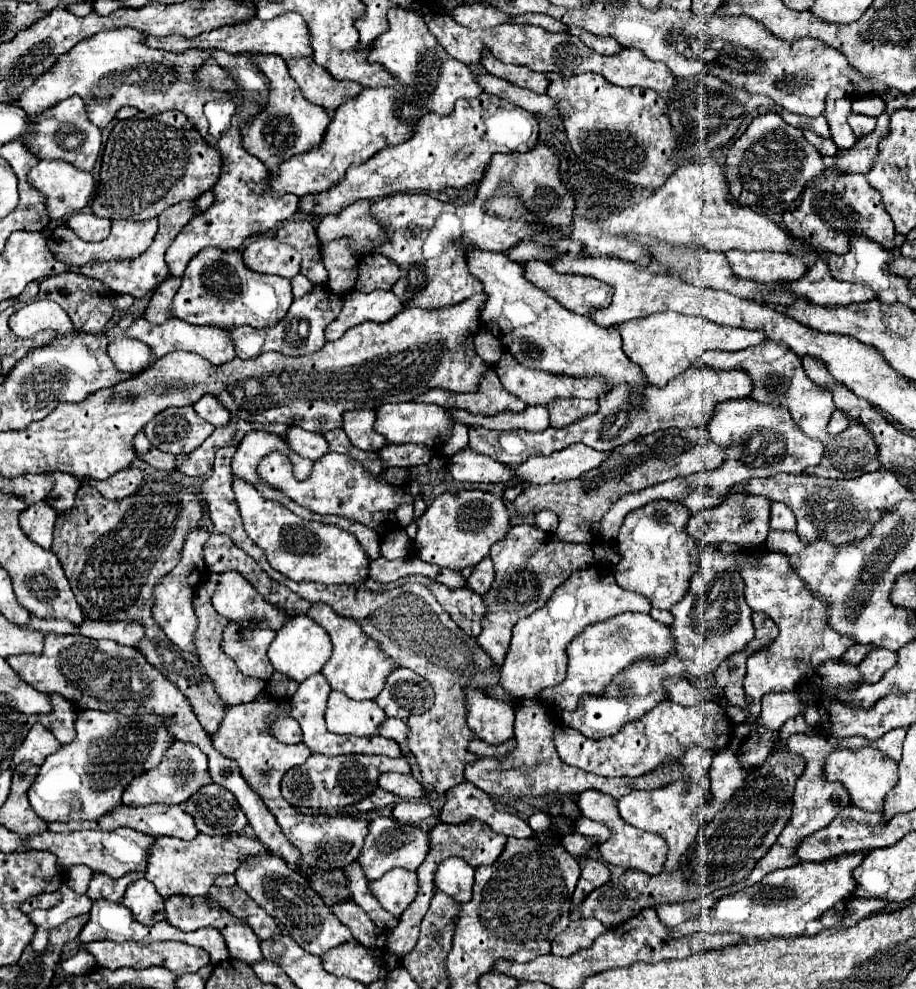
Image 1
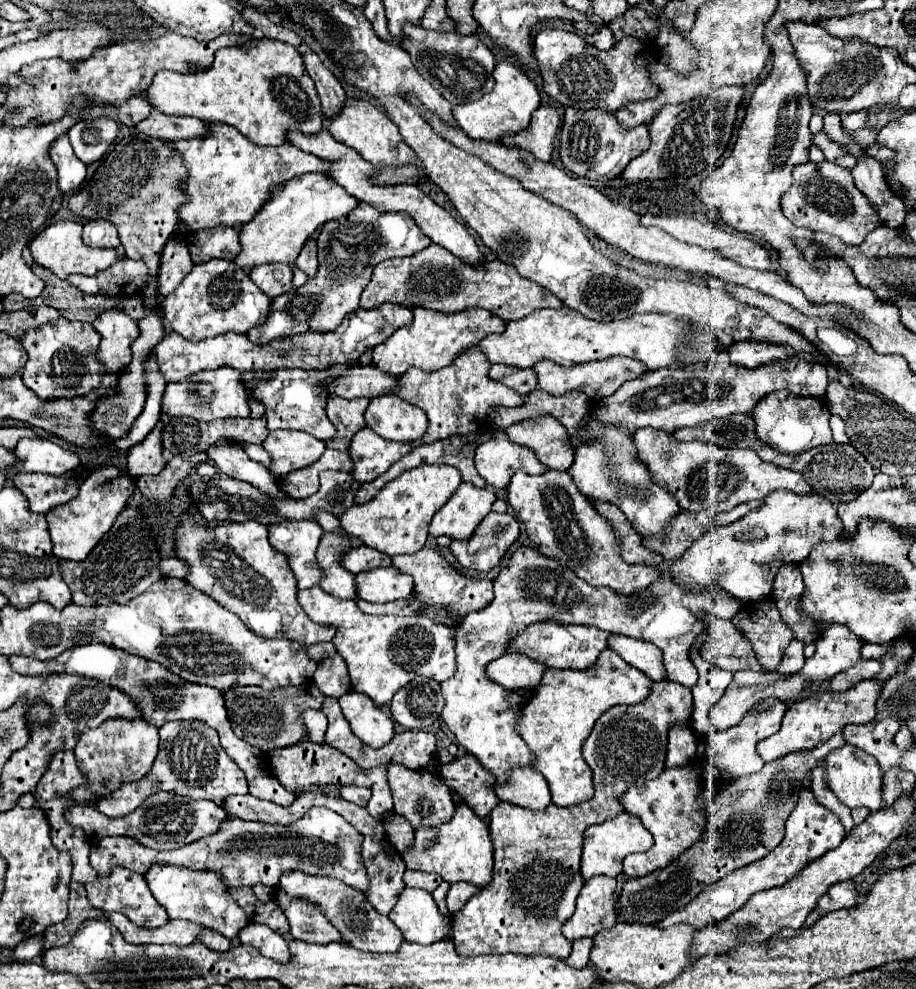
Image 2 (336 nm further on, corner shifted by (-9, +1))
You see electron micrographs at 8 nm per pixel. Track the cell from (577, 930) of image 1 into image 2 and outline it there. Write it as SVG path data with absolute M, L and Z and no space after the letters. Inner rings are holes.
M584 937L584 939L576 939L570 957L564 959L566 965L572 965L576 969L584 969L590 961L590 949L592 949L592 939Z

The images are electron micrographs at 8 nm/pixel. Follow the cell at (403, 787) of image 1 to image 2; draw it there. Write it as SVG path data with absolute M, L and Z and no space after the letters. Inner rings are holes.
M392 763L386 765L386 777L394 797L394 811L404 819L408 819L414 831L420 827L438 827L442 823L448 823L454 817L456 805L452 801L452 793L438 775L430 771L412 771L404 765Z

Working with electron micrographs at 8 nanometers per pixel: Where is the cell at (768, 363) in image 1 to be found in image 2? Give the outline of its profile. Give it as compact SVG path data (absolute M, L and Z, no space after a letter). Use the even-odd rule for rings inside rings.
M738 341L728 347L728 355L732 363L754 369L770 363L772 359L788 359L792 351L788 351L784 345L772 345L766 341Z

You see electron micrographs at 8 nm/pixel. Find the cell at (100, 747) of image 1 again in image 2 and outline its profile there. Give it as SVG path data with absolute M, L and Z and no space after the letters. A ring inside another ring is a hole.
M108 719L102 721L96 729L86 729L74 749L76 761L82 773L88 777L88 787L78 787L72 793L72 801L86 805L86 801L96 803L110 793L114 793L122 783L142 779L158 755L158 727L144 719Z

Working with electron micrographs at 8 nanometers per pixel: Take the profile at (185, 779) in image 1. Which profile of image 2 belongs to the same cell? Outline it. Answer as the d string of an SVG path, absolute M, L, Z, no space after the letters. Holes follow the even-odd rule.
M170 721L160 727L160 751L148 775L140 781L132 781L110 793L96 805L96 809L108 817L124 817L144 803L152 793L168 791L190 799L210 799L222 803L230 795L246 795L248 783L244 771L224 753L218 733L204 721Z

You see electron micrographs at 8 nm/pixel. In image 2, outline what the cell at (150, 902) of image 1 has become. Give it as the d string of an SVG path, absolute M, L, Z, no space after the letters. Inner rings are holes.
M112 869L112 877L98 877L84 887L94 909L102 909L104 913L118 911L138 927L162 927L164 923L168 923L168 913L164 913L164 907L154 901L146 879L140 877L140 873L132 873L128 869Z

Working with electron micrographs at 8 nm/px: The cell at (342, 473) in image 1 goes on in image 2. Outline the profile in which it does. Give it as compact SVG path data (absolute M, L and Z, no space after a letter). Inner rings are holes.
M420 465L384 485L384 489L380 489L372 501L364 505L352 505L340 517L342 529L352 537L358 537L364 545L378 549L386 555L416 553L426 545L432 515L452 497L460 483L462 479L456 467Z

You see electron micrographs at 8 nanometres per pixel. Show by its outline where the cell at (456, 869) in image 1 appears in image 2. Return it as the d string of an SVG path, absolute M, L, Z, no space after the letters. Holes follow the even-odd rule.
M454 883L454 885L450 887L450 891L448 891L448 897L446 897L450 915L458 913L458 911L462 909L462 905L468 903L468 899L470 899L472 895L476 895L478 891L480 891L480 889L478 889L476 885L470 885L470 883Z

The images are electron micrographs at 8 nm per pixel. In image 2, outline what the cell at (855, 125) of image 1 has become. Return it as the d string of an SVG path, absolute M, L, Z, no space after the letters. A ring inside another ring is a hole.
M866 111L842 115L842 127L844 127L846 131L856 131L856 129L864 127L864 121L866 121Z

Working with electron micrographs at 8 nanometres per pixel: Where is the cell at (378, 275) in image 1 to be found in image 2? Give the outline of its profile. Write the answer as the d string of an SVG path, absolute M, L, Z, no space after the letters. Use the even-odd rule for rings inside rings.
M432 243L416 255L402 259L388 259L374 267L372 281L360 297L362 309L376 309L384 303L404 305L408 309L426 307L444 313L458 313L468 307L482 307L492 311L502 321L518 321L536 309L552 307L560 309L562 301L548 293L548 289L520 277L512 265L500 261L486 261L480 265L468 265L460 257L448 253L448 249Z

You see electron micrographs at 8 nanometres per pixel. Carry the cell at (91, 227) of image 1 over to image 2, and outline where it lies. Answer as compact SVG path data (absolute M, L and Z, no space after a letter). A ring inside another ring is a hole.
M94 219L84 225L84 243L88 247L102 247L102 249L120 247L116 227L104 219Z

